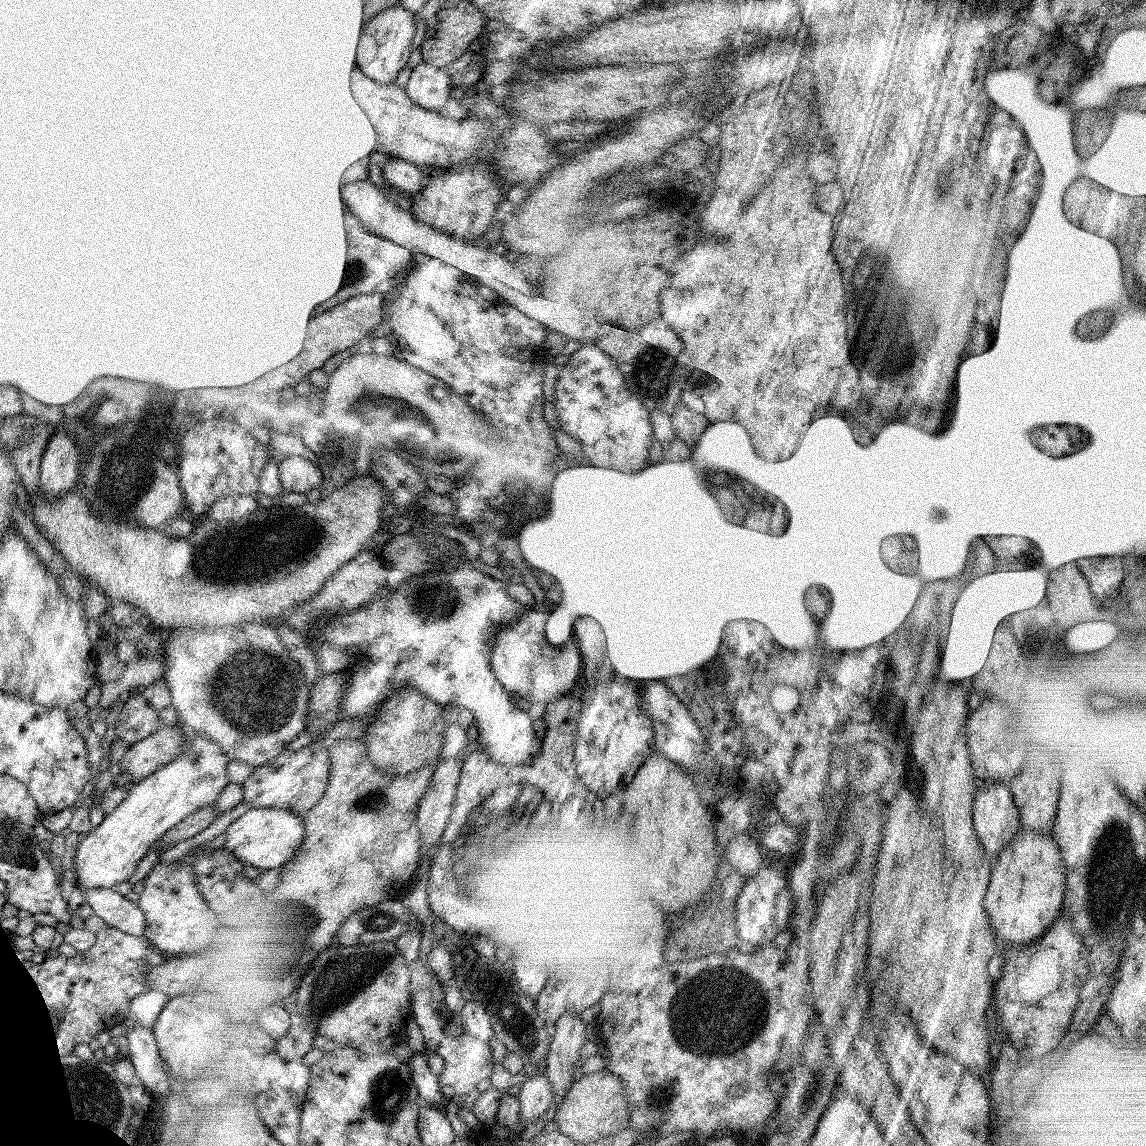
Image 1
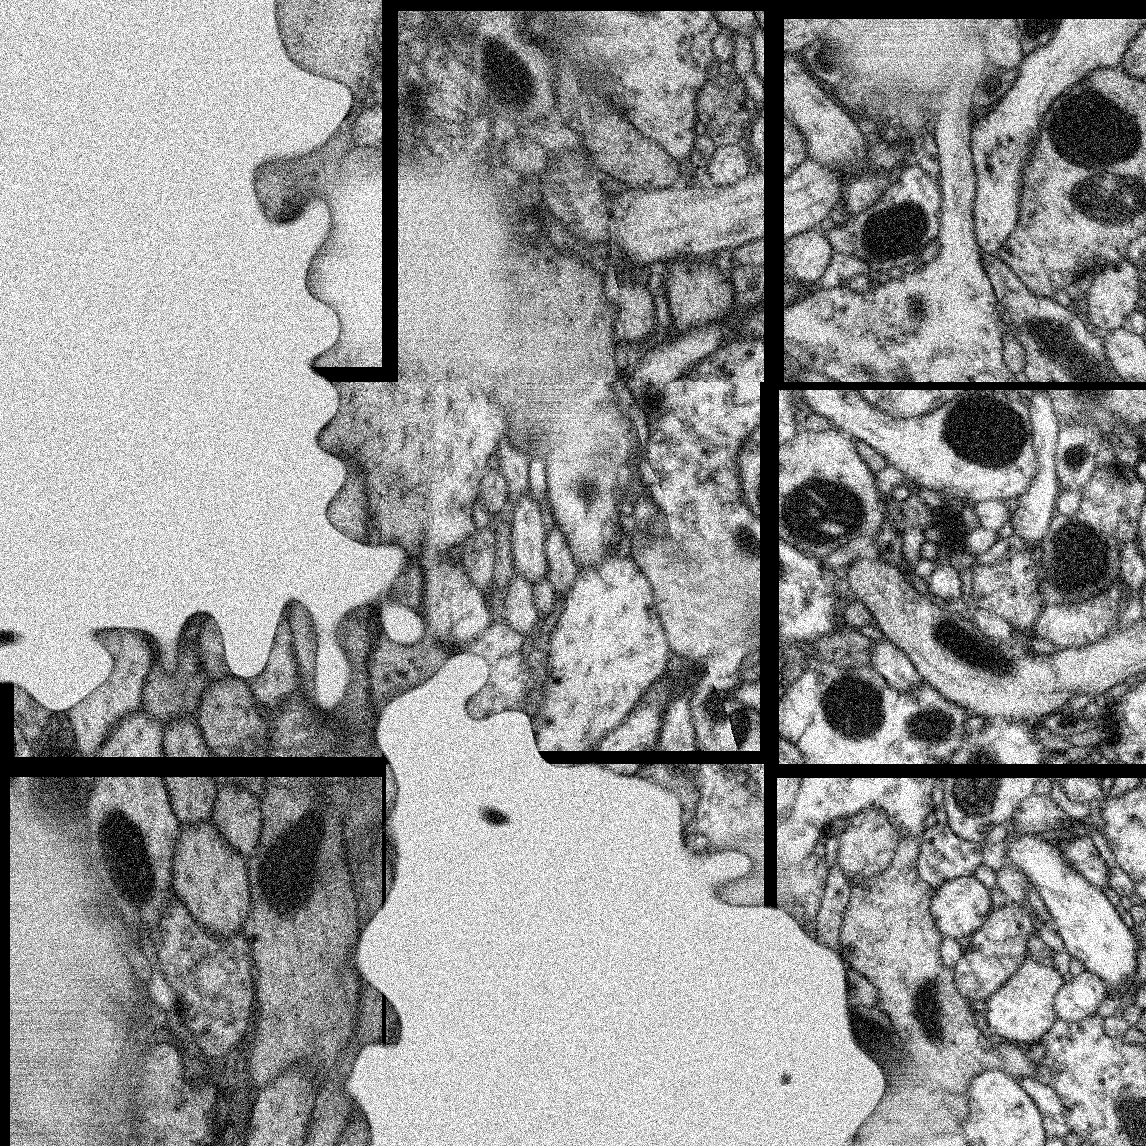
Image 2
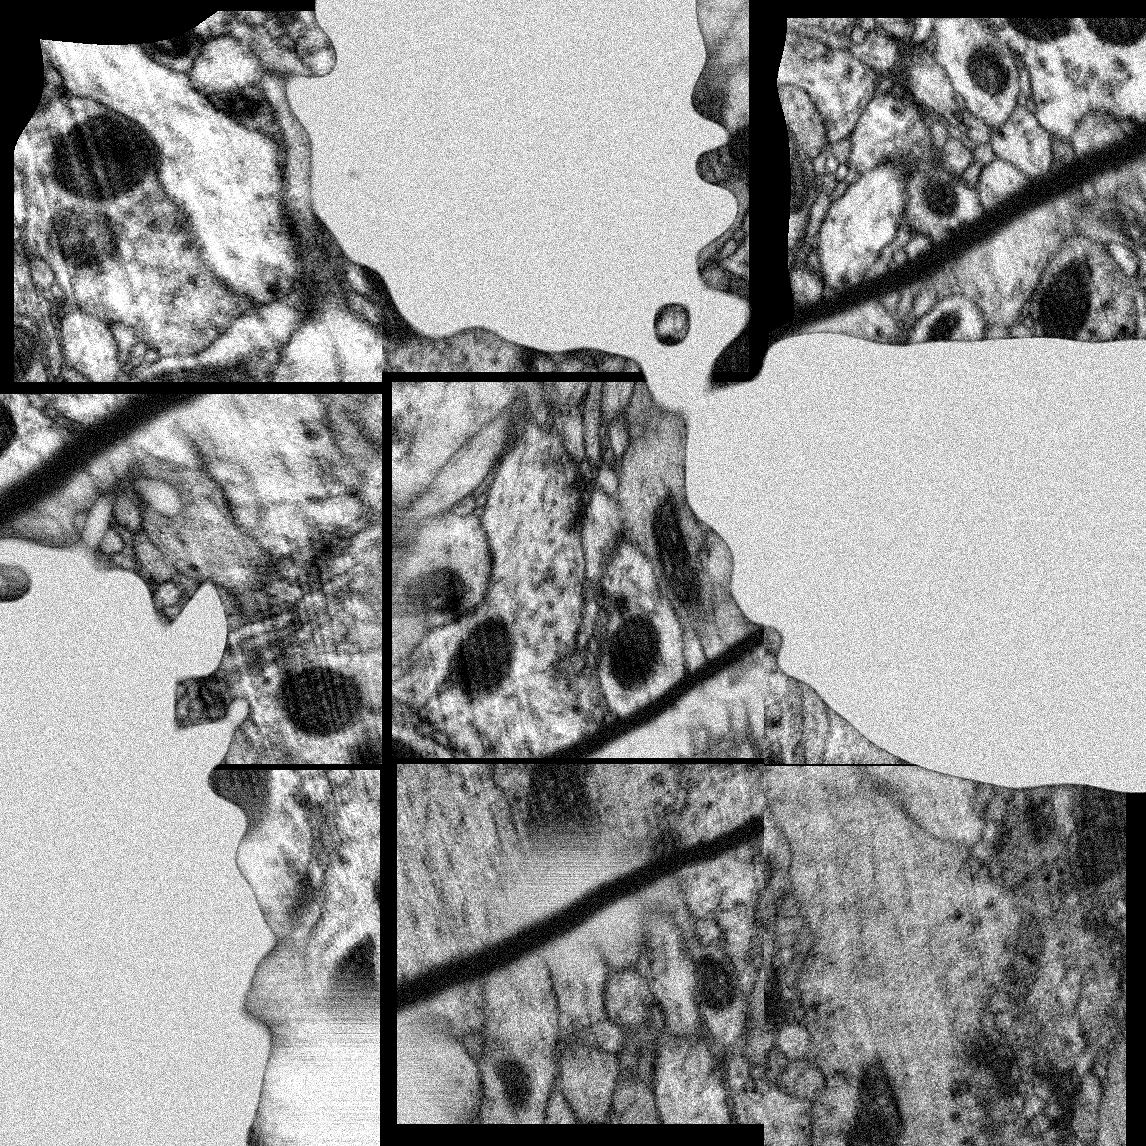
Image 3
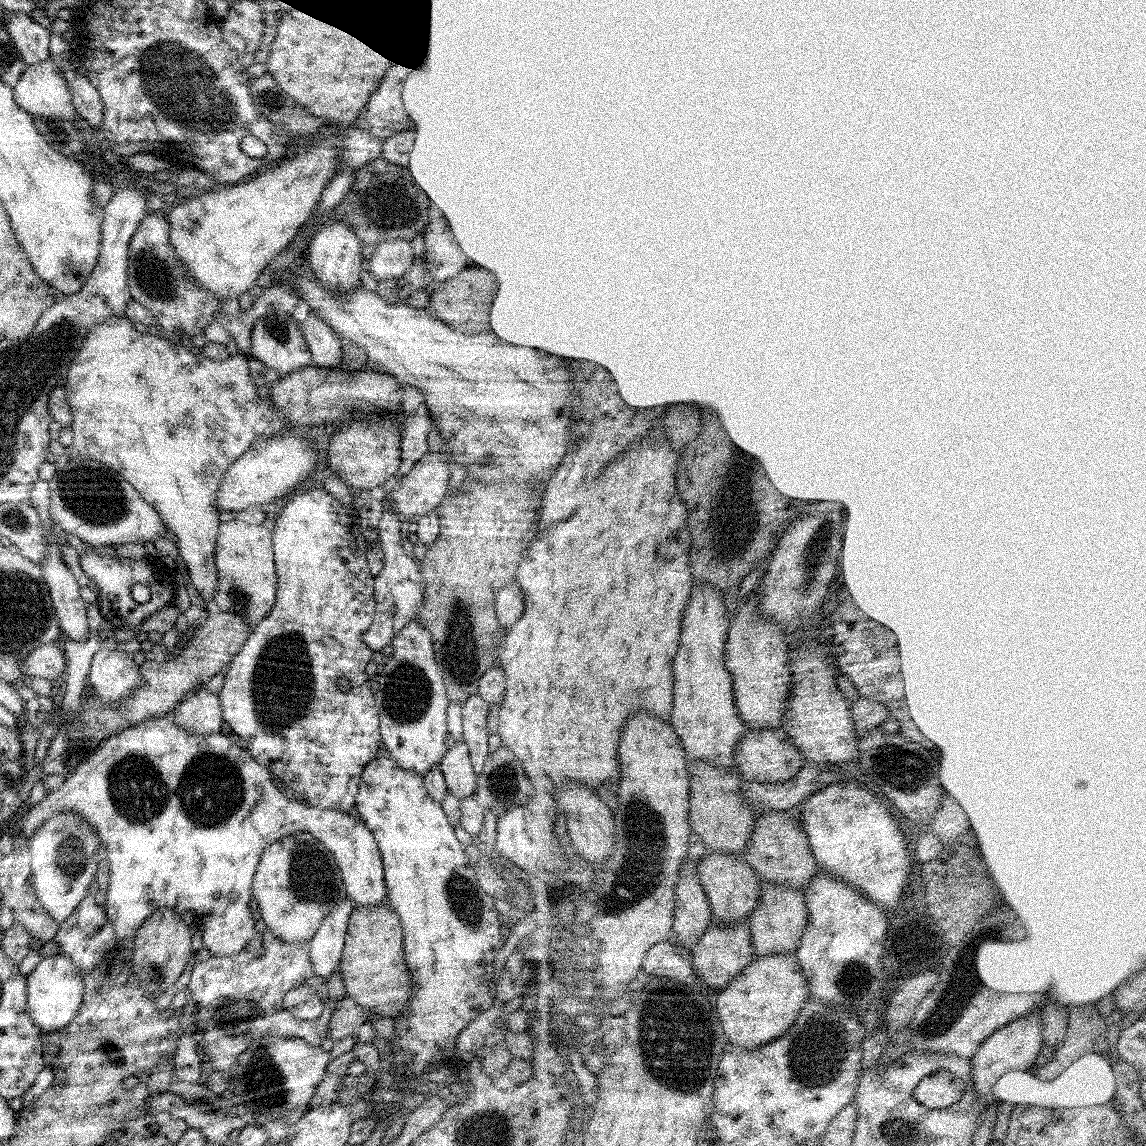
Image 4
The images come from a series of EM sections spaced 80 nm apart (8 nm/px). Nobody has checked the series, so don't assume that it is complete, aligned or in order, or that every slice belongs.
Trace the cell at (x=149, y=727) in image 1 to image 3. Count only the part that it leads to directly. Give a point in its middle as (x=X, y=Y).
(x=878, y=50)

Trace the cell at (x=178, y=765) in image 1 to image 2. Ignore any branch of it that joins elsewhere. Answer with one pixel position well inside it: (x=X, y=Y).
(x=1094, y=933)

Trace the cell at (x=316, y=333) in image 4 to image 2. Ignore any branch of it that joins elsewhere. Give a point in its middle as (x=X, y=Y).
(x=758, y=253)

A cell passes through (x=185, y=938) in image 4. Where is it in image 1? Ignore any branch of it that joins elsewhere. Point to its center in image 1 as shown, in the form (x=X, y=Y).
(x=407, y=735)

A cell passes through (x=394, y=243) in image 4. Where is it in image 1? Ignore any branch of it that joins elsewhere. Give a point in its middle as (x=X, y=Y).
(x=426, y=86)

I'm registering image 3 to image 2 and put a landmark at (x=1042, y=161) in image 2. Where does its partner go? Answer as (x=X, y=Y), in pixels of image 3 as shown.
(x=163, y=192)

